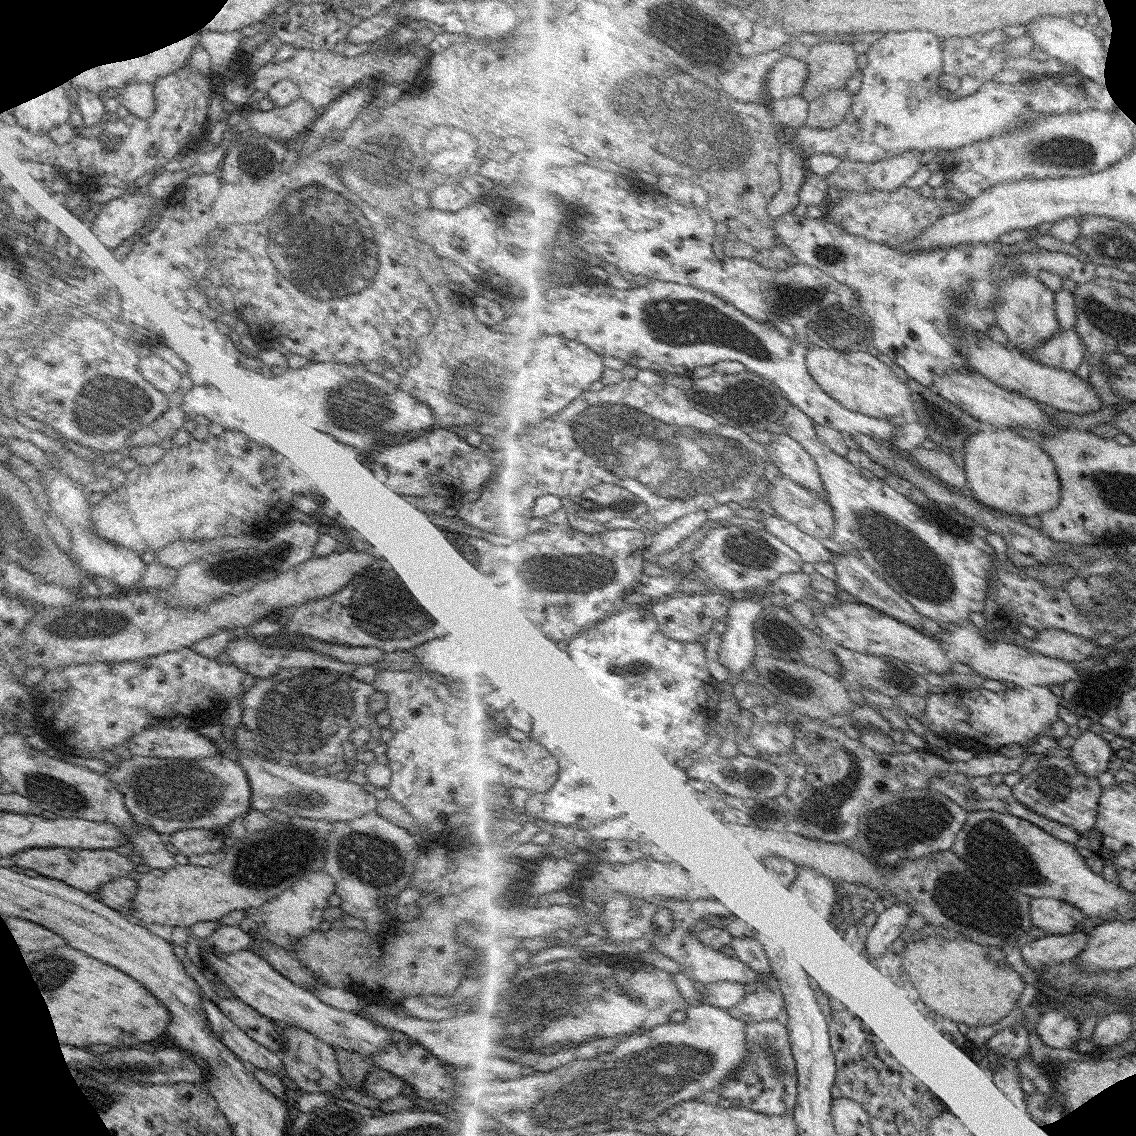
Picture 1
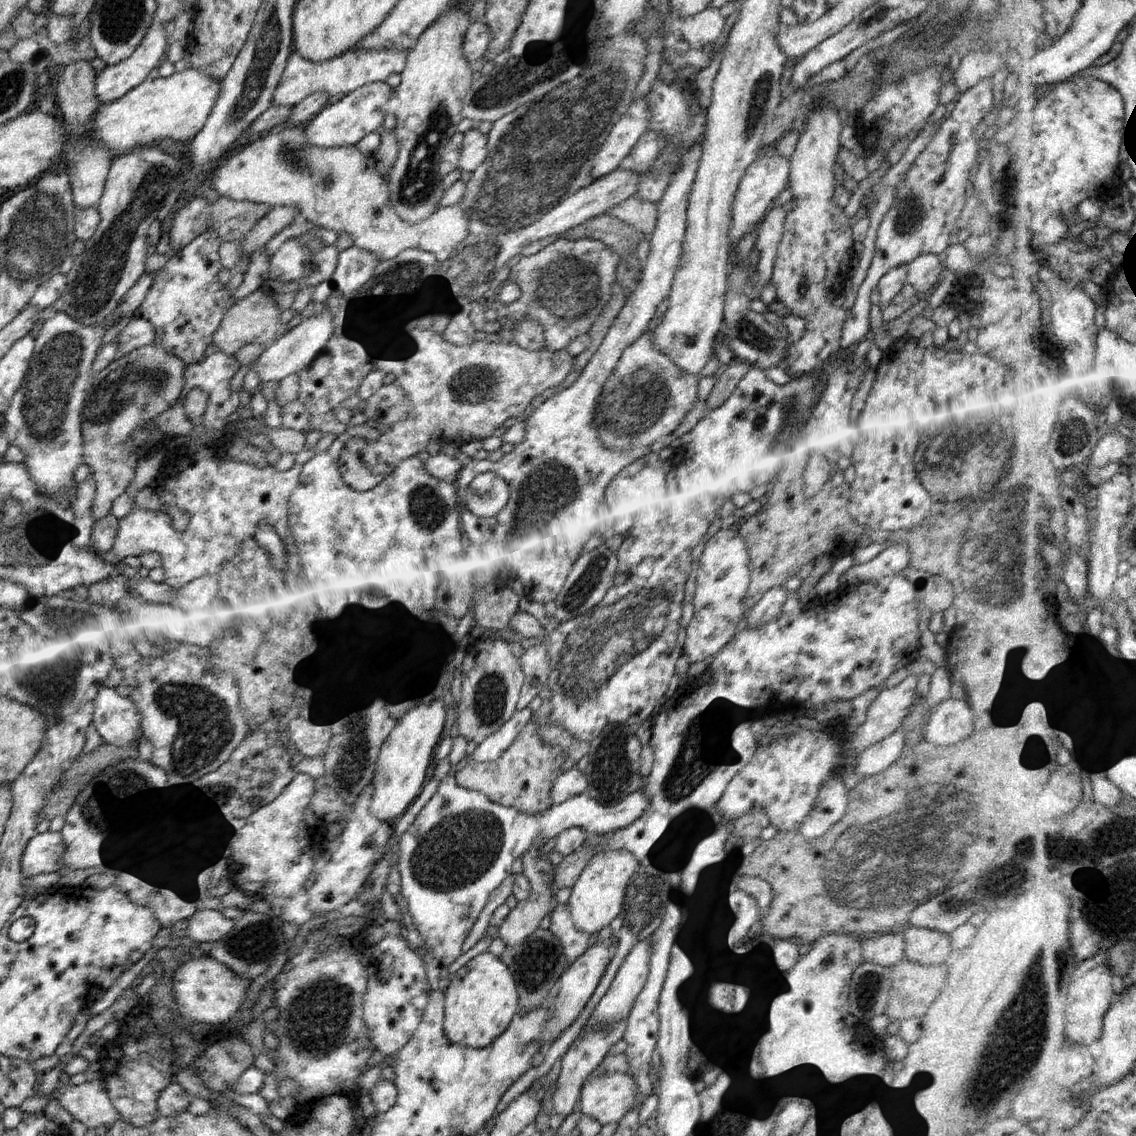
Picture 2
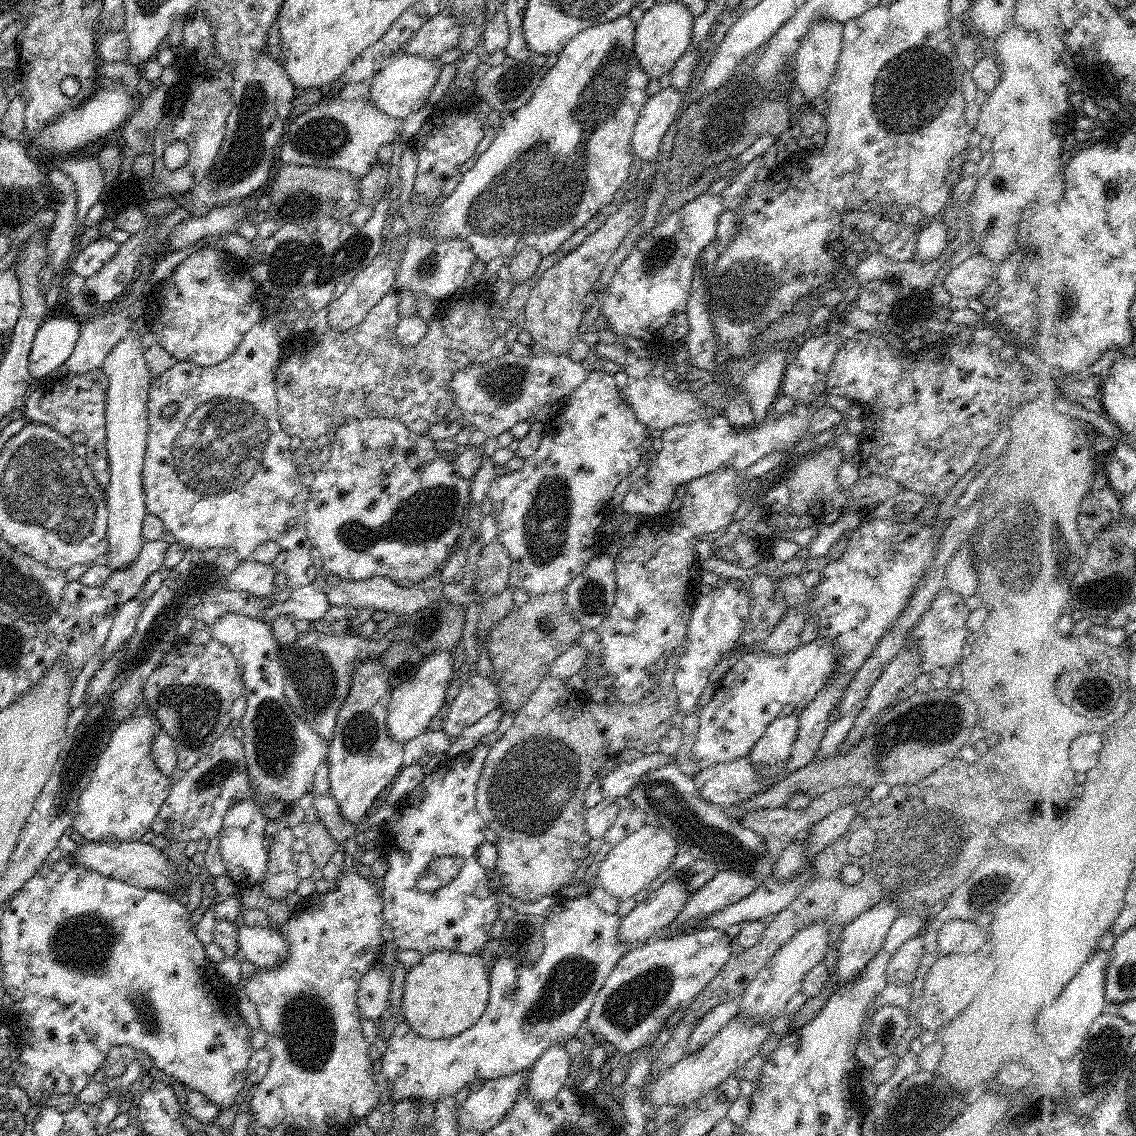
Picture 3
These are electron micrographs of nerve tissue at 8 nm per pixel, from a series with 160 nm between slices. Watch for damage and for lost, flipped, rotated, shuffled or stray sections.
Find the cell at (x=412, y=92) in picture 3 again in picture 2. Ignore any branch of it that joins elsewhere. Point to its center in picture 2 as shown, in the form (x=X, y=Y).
(x=345, y=123)

